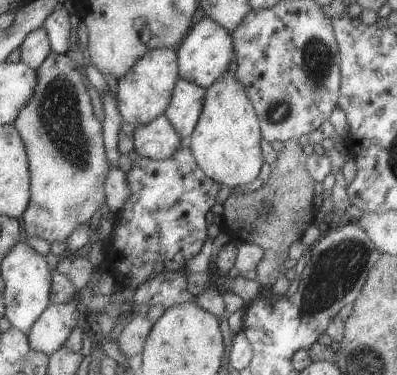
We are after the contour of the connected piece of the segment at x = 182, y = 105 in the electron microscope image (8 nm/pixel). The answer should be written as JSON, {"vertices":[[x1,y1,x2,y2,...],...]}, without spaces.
{"vertices":[[178,78,163,115,176,134,186,141,192,134,203,105,205,88]]}

